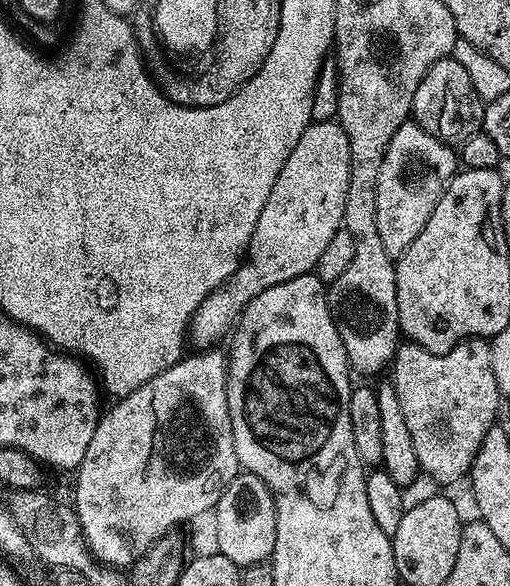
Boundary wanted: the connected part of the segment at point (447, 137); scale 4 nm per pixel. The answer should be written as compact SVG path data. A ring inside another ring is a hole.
M452 56L431 64L427 76L415 88L412 121L446 144L460 144L471 135L482 133L484 115L485 102L476 94L467 69Z

